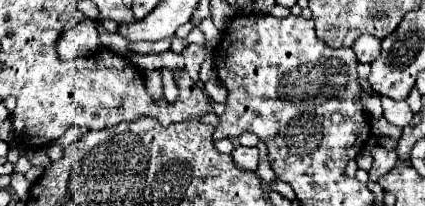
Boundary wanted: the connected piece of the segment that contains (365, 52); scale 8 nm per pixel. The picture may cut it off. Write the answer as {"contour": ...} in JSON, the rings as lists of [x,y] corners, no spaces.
{"contour":[[[360,36],[356,40],[356,46],[352,46],[352,50],[356,52],[360,62],[368,62],[372,64],[378,56],[380,56],[380,38],[374,36]]]}

